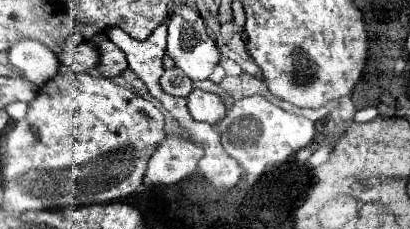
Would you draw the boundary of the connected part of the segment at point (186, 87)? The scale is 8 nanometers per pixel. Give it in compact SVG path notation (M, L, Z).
M179 68L165 70L159 82L161 82L161 88L171 96L189 96L189 92L193 90L193 82Z

